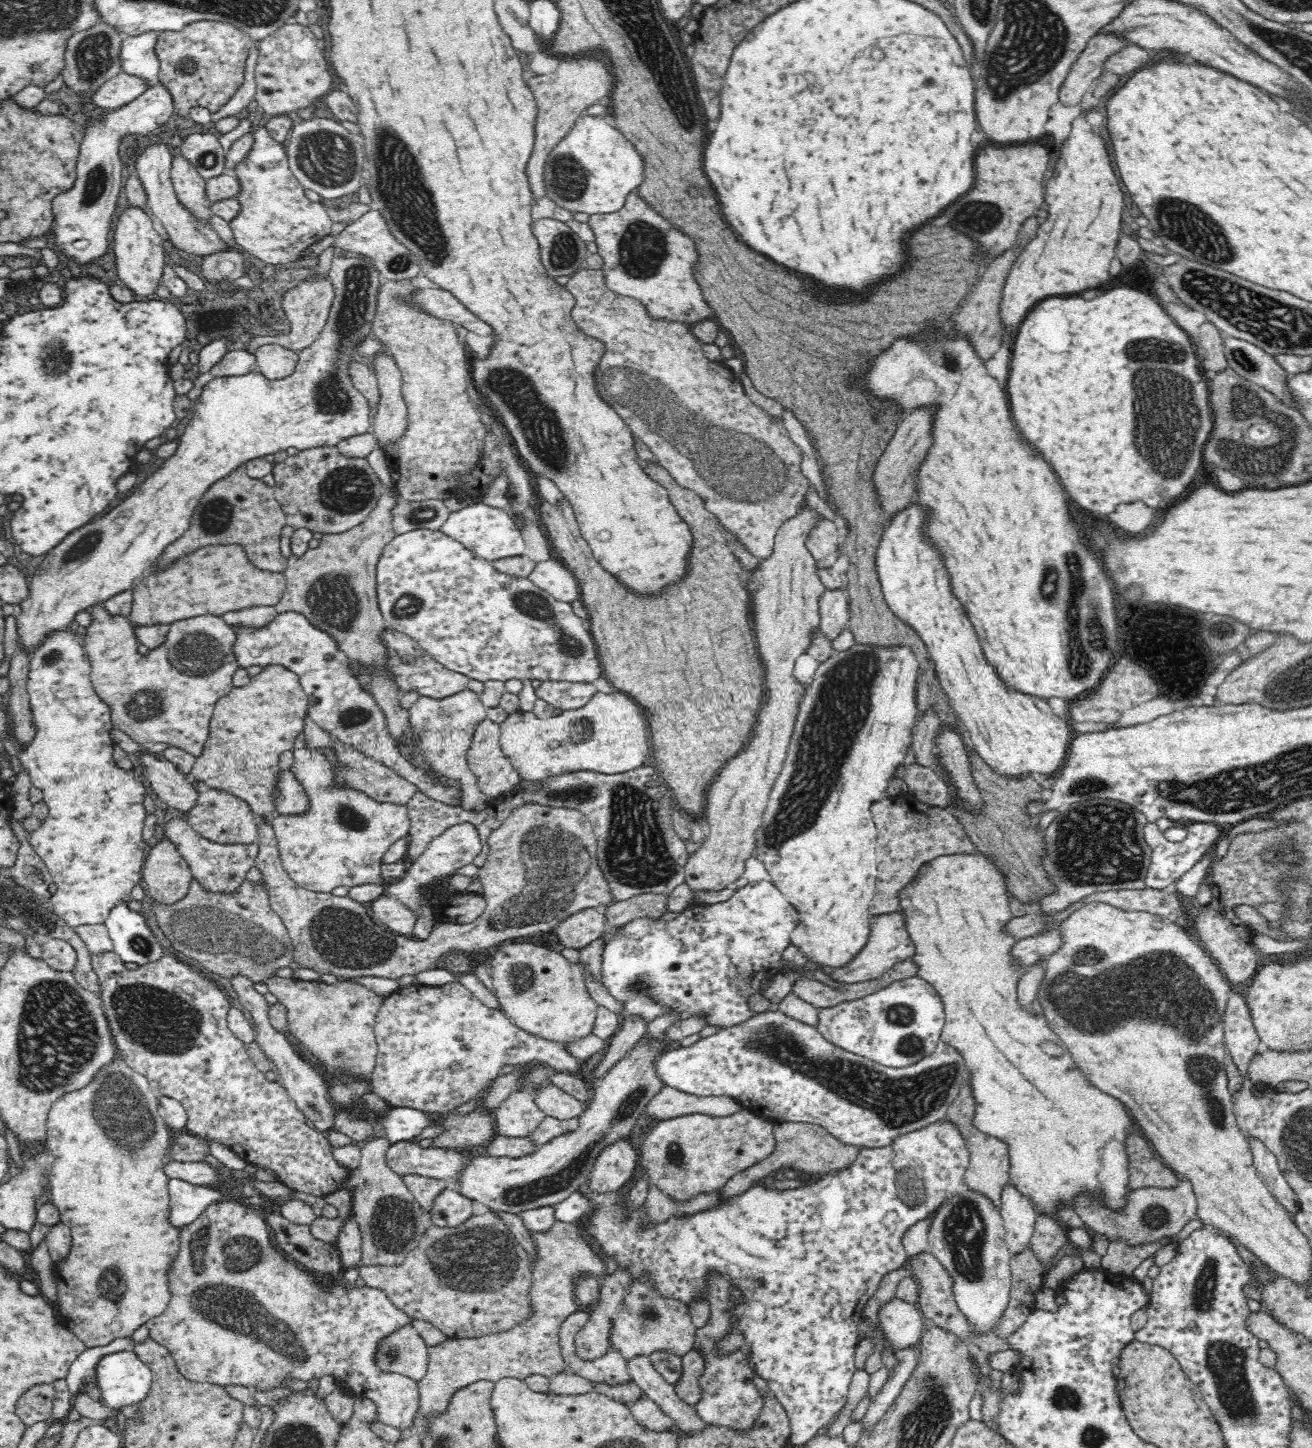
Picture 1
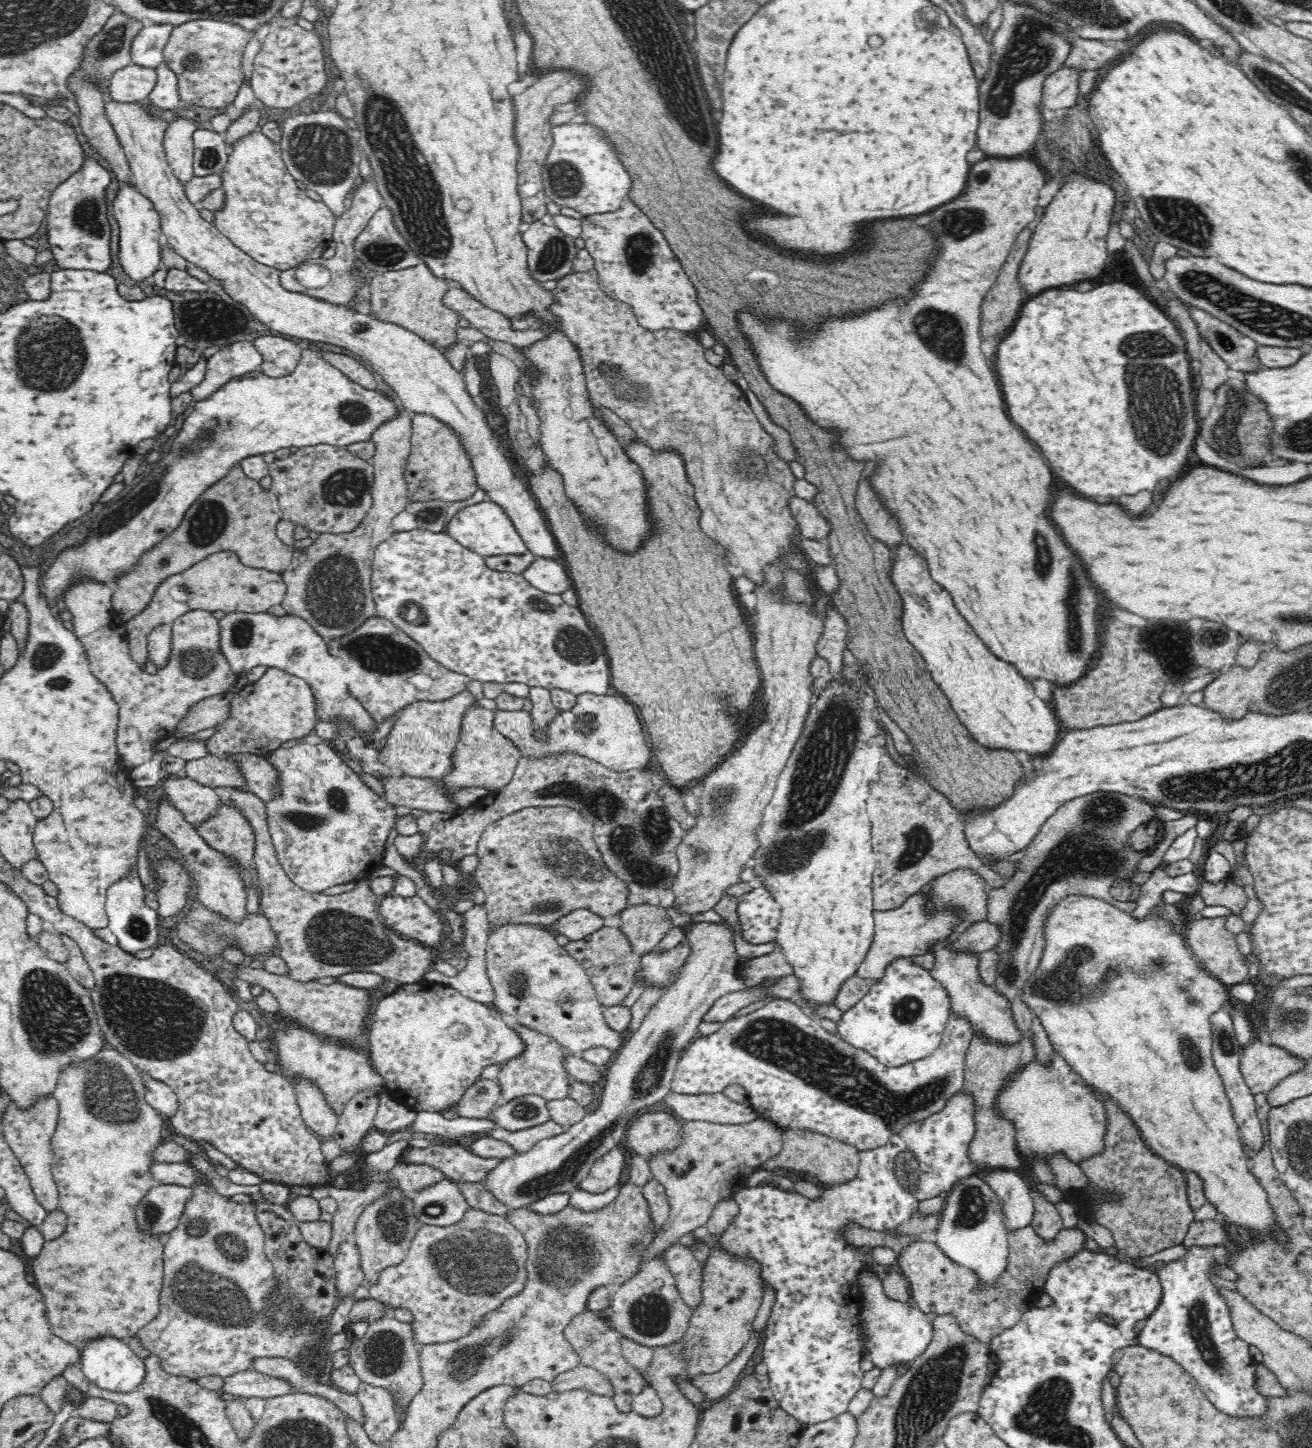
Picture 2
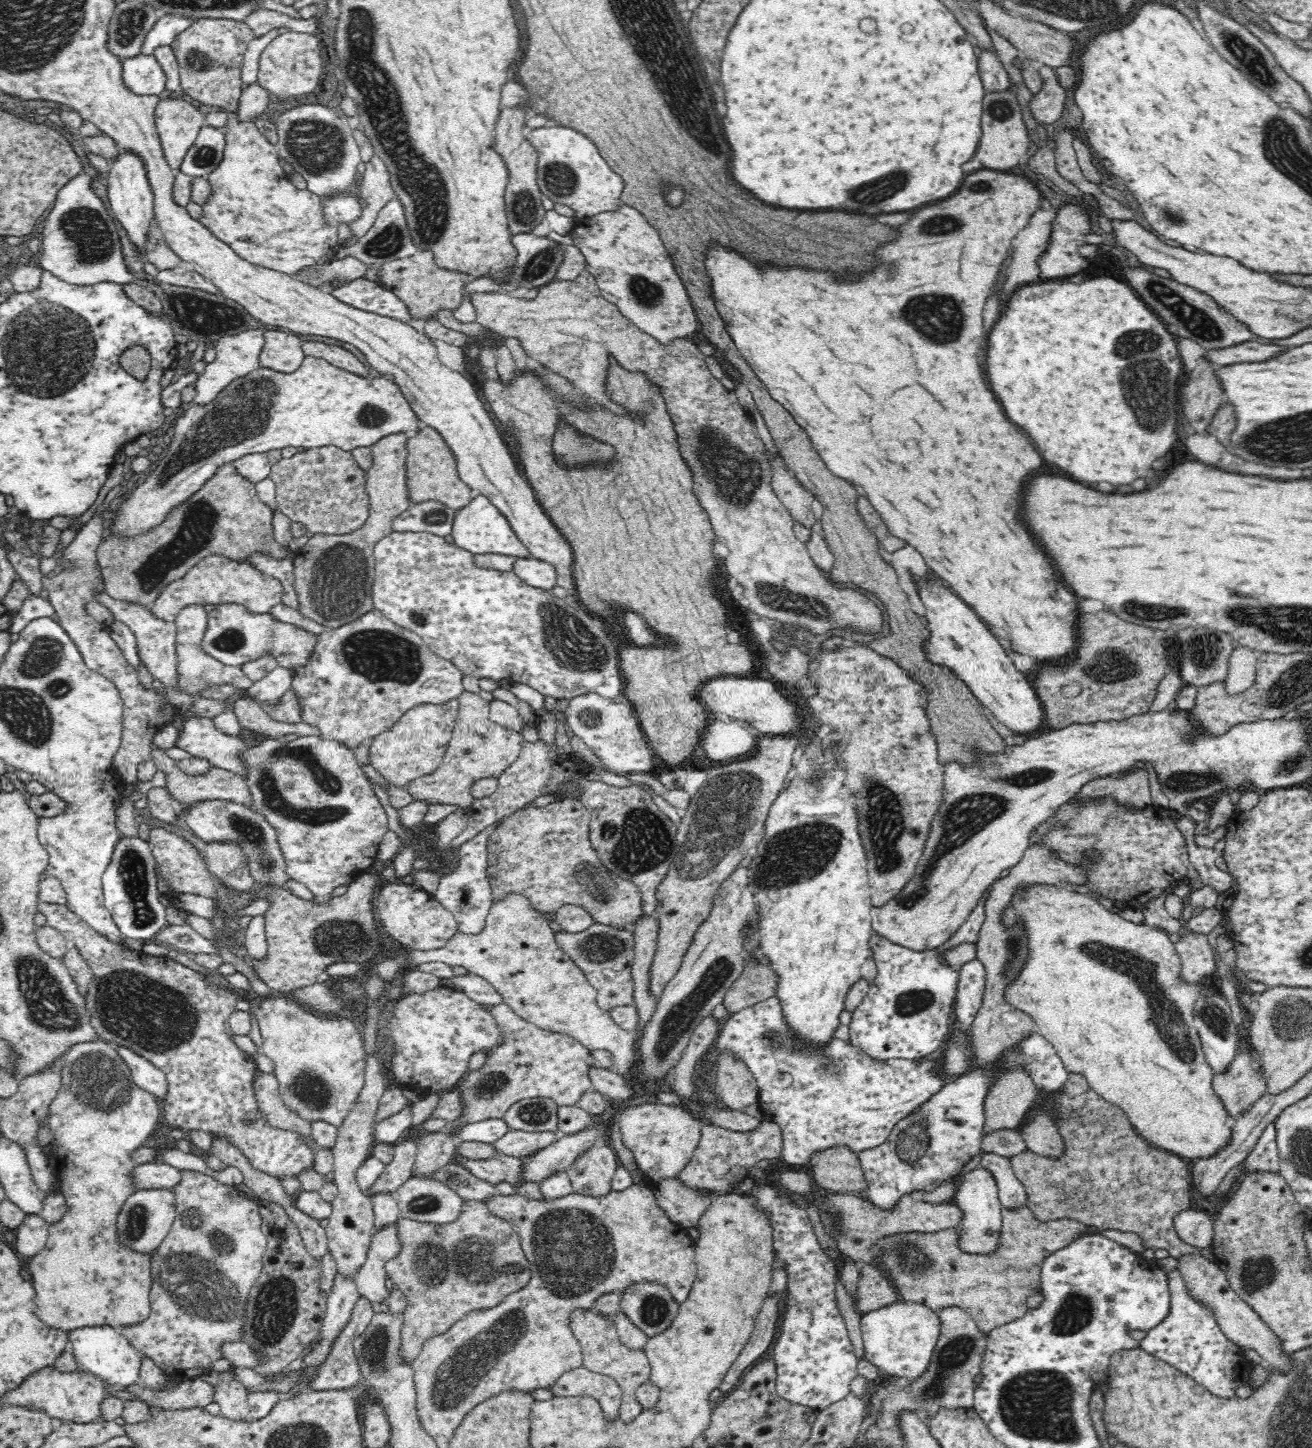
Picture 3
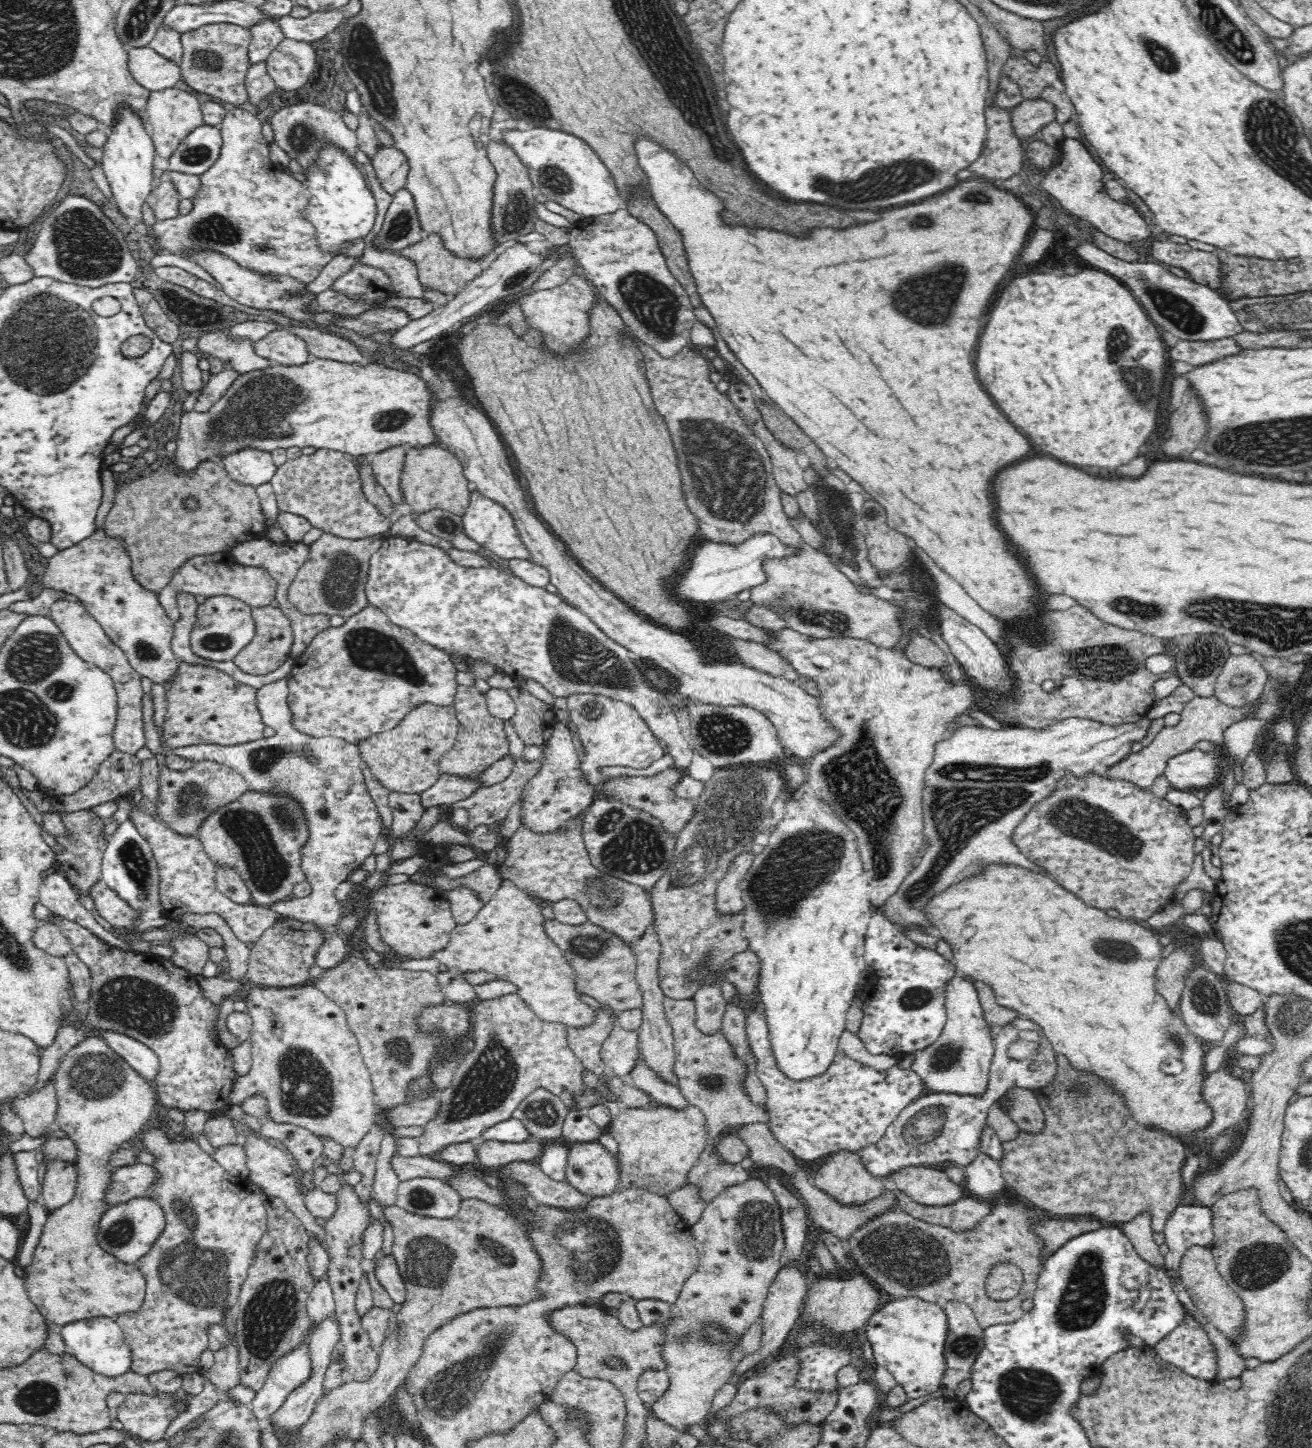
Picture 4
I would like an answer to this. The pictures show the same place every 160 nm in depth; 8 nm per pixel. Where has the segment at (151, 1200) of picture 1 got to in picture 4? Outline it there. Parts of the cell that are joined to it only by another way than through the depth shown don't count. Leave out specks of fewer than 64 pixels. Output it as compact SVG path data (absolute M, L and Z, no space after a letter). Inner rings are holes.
M87 1037L70 1048L63 1056L55 1072L55 1089L58 1097L58 1110L51 1118L58 1129L64 1130L74 1141L78 1149L75 1161L79 1177L74 1198L47 1215L46 1225L35 1249L32 1264L25 1268L23 1277L28 1298L38 1306L44 1318L56 1325L68 1324L74 1320L108 1316L115 1318L122 1312L136 1312L144 1303L146 1279L140 1273L137 1264L123 1264L107 1254L96 1241L96 1231L102 1214L108 1209L104 1203L104 1190L110 1182L113 1168L108 1163L112 1152L120 1144L132 1140L148 1124L156 1110L157 1091L153 1083L144 1079L115 1050L112 1050L103 1039Z

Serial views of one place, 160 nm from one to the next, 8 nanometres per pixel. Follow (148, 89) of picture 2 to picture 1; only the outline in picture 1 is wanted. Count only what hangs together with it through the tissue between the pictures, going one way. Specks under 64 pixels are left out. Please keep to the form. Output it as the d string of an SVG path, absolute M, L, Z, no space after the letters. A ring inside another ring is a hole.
M122 71L100 86L91 99L100 108L117 109L136 100L149 86L147 80Z

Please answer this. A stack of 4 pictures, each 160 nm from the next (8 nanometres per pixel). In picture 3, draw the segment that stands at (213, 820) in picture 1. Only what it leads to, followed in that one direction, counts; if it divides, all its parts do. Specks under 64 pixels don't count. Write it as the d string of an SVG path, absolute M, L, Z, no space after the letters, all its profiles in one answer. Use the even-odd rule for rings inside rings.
M206 843L204 854L213 879L226 889L249 893L256 885L248 871L246 857L236 843Z

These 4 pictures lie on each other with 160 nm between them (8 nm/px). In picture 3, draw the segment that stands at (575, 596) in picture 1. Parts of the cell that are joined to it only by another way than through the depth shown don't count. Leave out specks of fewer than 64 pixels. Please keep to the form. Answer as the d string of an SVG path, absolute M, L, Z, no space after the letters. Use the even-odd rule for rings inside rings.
M517 559L512 570L526 584L534 588L550 590L556 586L556 569L548 562L536 559Z

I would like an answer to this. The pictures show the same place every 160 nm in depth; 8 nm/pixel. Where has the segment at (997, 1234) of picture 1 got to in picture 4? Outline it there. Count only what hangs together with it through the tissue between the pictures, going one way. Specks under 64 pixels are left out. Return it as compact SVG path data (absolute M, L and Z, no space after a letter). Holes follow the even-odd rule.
M981 1151L974 1162L962 1169L965 1172L964 1188L967 1196L992 1200L998 1196L998 1192L1006 1190L999 1161Z

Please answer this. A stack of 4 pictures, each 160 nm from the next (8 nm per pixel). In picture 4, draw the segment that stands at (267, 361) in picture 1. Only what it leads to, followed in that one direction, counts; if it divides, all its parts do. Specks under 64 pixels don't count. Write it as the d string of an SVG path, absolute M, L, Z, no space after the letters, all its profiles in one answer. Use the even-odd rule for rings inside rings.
M281 327L254 342L254 349L262 358L286 366L300 366L312 358L306 342L300 336Z

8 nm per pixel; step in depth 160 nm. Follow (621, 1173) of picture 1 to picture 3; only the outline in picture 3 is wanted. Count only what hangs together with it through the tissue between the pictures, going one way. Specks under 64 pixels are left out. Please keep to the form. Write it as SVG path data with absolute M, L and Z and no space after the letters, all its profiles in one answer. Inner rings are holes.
M609 1143L598 1144L597 1146L588 1148L586 1152L582 1152L582 1154L566 1168L573 1192L588 1196L604 1196L608 1194L613 1190L611 1184L617 1165L618 1158L616 1152Z

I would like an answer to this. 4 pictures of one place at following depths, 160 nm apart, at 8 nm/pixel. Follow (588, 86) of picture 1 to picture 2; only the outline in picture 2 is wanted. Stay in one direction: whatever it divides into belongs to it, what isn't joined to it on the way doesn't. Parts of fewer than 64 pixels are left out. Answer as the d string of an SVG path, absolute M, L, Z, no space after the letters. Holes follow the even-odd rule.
M550 72L534 86L530 86L524 94L514 96L514 106L516 106L516 142L518 142L518 162L516 170L518 171L518 194L522 202L522 222L532 224L542 218L547 213L546 204L549 198L543 189L541 177L542 166L546 156L552 146L552 137L549 118L552 116L552 108L558 102L574 102L578 100L580 94L584 94L584 80L574 76L572 72Z

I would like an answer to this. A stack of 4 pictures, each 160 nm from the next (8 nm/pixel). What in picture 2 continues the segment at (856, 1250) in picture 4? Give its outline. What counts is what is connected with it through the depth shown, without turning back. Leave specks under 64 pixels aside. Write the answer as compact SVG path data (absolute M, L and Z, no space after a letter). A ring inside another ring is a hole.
M1031 1225L1026 1226L1024 1229L1008 1231L1007 1238L1009 1243L1007 1270L1004 1270L1004 1273L988 1286L974 1271L958 1265L952 1259L948 1259L948 1256L944 1254L944 1250L940 1249L936 1243L924 1242L918 1238L918 1240L907 1245L898 1253L898 1266L902 1271L902 1276L908 1279L909 1294L912 1296L912 1300L916 1301L918 1309L926 1314L934 1312L937 1315L951 1314L955 1316L957 1324L964 1332L989 1345L996 1334L1000 1334L1002 1330L1012 1328L1025 1312L1037 1307L1051 1268L1058 1262L1071 1258L1080 1249L1086 1248L1085 1241L1087 1240L1085 1232L1077 1226L1061 1229L1052 1241L1044 1241L1042 1237L1038 1237Z

